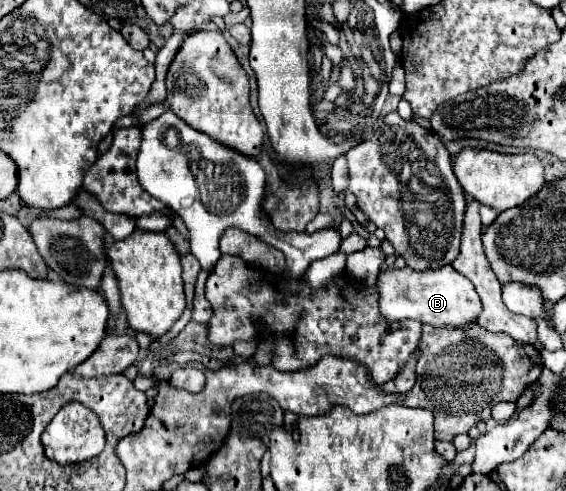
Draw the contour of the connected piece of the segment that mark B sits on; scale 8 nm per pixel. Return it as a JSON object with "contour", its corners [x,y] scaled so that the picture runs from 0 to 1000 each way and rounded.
{"contour":[[[797,540],[793,544],[776,544],[772,552],[730,552],[723,544],[698,548],[698,556],[673,556],[666,568],[666,593],[670,593],[670,629],[673,642],[684,654],[712,654],[712,650],[730,650],[744,654],[754,662],[765,662],[772,670],[818,670],[825,662],[843,658],[843,642],[850,637],[850,609],[836,585],[836,576],[811,560]]]}

